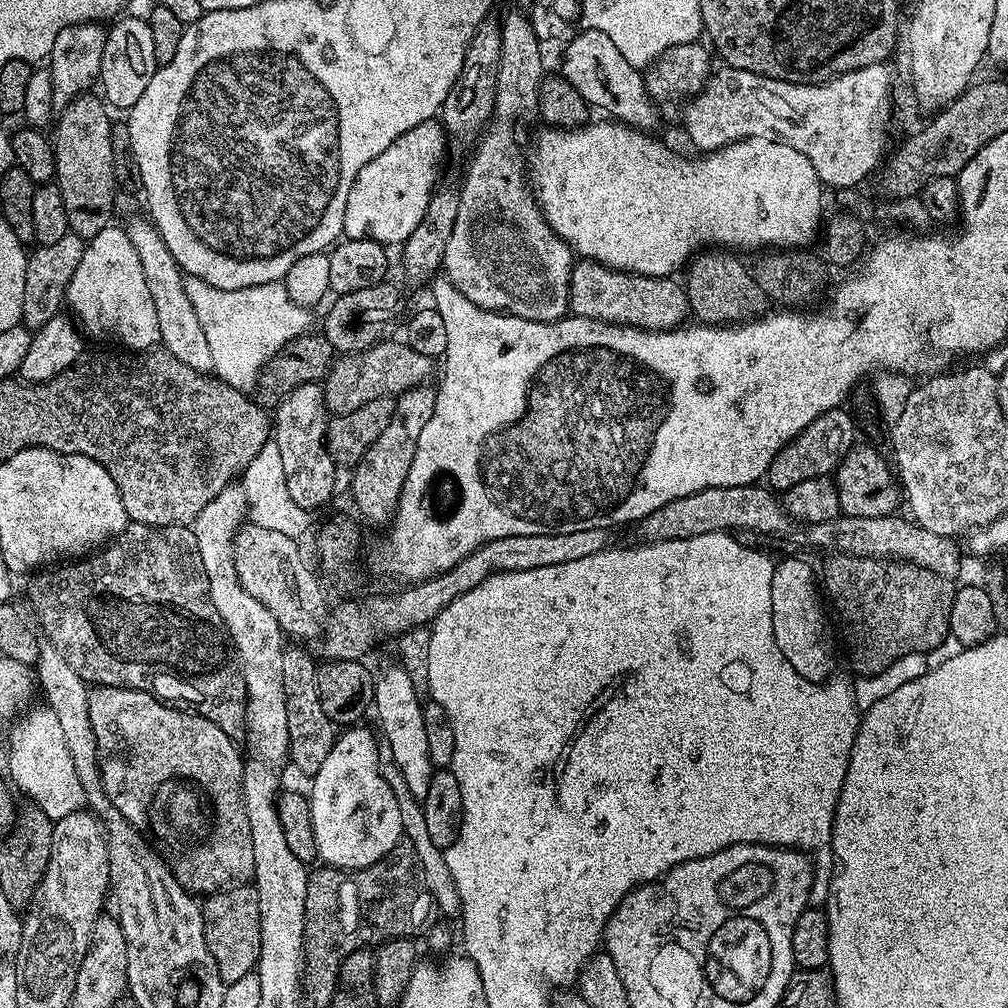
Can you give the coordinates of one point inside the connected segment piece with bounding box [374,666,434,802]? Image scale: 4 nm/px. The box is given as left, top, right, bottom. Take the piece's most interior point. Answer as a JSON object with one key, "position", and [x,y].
{"position":[400,709]}

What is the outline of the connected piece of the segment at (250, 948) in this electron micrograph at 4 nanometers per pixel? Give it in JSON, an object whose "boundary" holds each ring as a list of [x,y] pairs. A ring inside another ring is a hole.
{"boundary":[[[237,882],[217,892],[207,893],[203,897],[200,913],[206,946],[210,946],[214,966],[218,966],[218,974],[224,985],[233,984],[252,972],[260,960],[262,946],[262,914],[255,887],[248,882]]]}

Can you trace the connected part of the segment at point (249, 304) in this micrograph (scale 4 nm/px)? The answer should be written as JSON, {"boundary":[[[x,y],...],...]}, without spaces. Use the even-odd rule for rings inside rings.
{"boundary":[[[188,276],[184,284],[186,295],[206,334],[215,375],[239,392],[255,389],[265,364],[291,340],[297,340],[311,329],[308,327],[312,324],[313,313],[295,304],[283,283],[250,286],[242,290],[218,290],[197,276]]]}

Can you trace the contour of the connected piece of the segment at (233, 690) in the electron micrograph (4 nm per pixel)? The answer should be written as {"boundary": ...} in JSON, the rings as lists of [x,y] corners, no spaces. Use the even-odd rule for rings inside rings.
{"boundary":[[[129,523],[95,554],[37,571],[32,578],[28,600],[40,619],[41,630],[48,635],[47,643],[58,649],[89,685],[150,692],[157,700],[187,706],[205,716],[222,726],[230,737],[239,737],[239,732],[241,735],[245,731],[248,695],[244,670],[222,618],[214,610],[191,527],[175,524],[159,528]]]}

